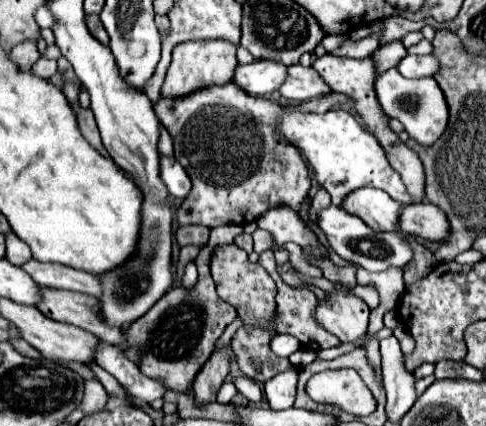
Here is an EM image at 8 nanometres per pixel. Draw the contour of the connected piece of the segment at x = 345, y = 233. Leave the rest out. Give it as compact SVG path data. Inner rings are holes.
M328 206L318 212L318 226L326 234L330 248L346 262L362 266L370 272L380 272L390 266L404 266L412 258L412 248L406 244L402 232L372 232L358 216L348 214L340 206Z

